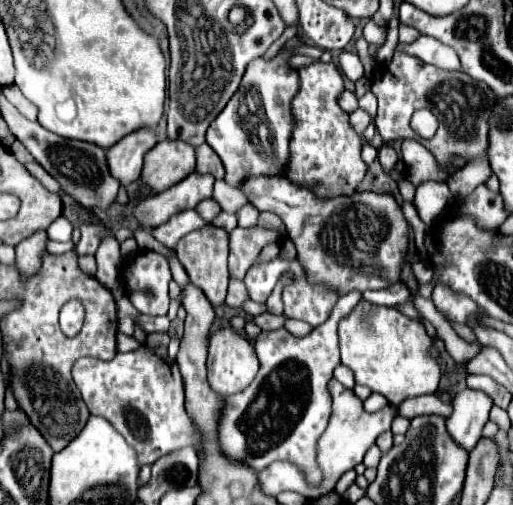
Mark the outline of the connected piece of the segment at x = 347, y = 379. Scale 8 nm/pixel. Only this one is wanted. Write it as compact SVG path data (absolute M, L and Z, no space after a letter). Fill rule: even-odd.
M339 365L339 367L335 369L333 377L339 379L339 381L341 381L345 387L349 387L349 389L353 389L353 385L355 385L355 381L353 381L353 371L351 371L349 367L345 367L345 365Z

